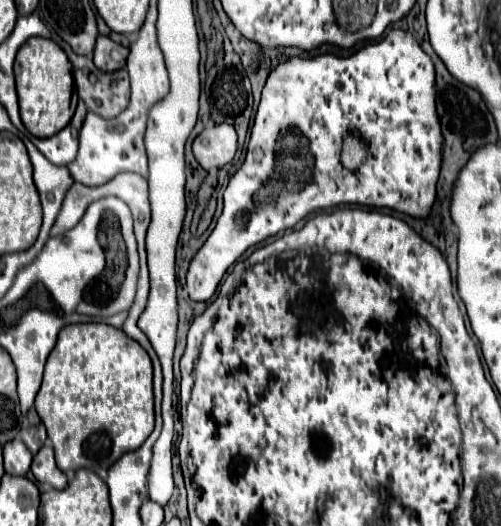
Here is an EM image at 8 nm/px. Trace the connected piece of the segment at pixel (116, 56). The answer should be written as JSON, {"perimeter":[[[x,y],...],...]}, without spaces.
{"perimeter":[[[99,35],[95,49],[93,49],[93,63],[103,71],[115,71],[125,65],[125,49],[115,45],[109,37]]]}

